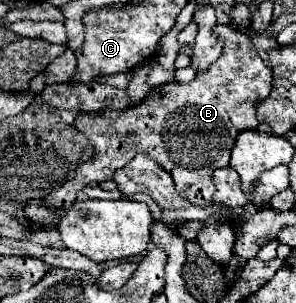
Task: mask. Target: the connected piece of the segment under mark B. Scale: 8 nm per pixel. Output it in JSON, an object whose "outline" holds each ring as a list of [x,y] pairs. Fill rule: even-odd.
{"outline":[[[217,23],[213,33],[223,39],[223,51],[219,59],[213,61],[207,71],[197,73],[191,83],[171,81],[153,87],[147,99],[123,111],[105,109],[101,113],[77,115],[75,129],[93,141],[93,159],[81,163],[77,175],[67,185],[43,199],[45,205],[71,207],[83,185],[109,181],[133,155],[151,153],[151,157],[171,173],[177,191],[185,199],[197,207],[207,207],[215,189],[211,173],[217,167],[229,165],[231,149],[241,131],[257,129],[257,105],[271,93],[271,69],[257,55],[251,37],[225,23]]]}

